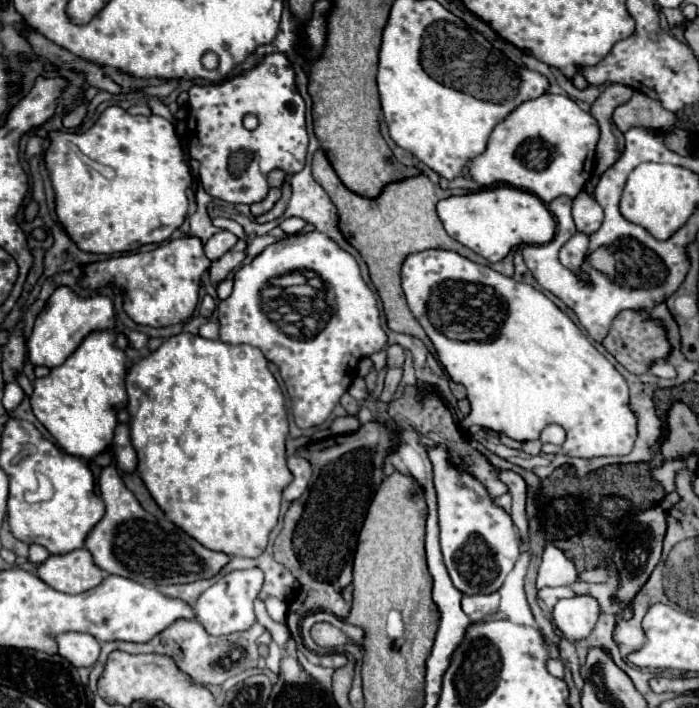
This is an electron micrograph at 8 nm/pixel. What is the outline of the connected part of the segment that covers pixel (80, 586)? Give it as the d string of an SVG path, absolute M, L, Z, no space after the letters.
M83 547L65 555L49 555L49 559L37 565L37 577L57 591L83 593L91 587L97 587L105 573L93 565L93 559Z

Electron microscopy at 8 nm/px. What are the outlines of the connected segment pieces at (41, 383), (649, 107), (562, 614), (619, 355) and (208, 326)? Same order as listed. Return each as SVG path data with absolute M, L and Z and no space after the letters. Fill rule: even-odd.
M113 329L89 333L63 365L53 367L49 377L39 377L33 381L33 393L29 397L33 415L51 433L57 447L67 455L93 459L111 447L113 425L117 425L117 413L113 407L125 405L125 353L115 347L115 339L117 333Z
M635 93L631 101L615 109L613 121L621 133L637 125L645 125L647 129L669 129L677 123L677 115L667 111L661 101L645 97L643 93Z
M591 595L561 599L553 609L555 627L571 643L589 637L597 619L599 619L599 603Z
M621 311L611 325L609 335L603 341L605 349L631 373L635 375L643 375L649 373L649 367L659 361L659 359L667 359L671 353L671 343L667 339L667 329L663 325L663 321L645 317L643 311Z
M207 321L199 327L199 335L205 339L219 339L219 325L215 321Z

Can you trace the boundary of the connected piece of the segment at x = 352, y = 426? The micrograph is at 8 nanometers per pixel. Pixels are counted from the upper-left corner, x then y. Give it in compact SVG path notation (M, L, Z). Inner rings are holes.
M339 417L331 423L331 433L339 435L339 433L353 433L359 429L359 421L357 417Z

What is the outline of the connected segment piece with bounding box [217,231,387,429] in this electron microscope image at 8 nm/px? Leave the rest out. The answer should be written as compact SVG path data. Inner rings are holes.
M321 231L287 235L281 241L265 247L251 263L239 267L233 277L233 293L219 301L217 313L221 339L225 343L255 345L279 367L287 393L293 401L295 423L301 429L321 425L357 377L359 361L387 347L387 335L381 327L375 295L363 281L355 257ZM289 289L315 289L315 305L311 301L295 299Z

